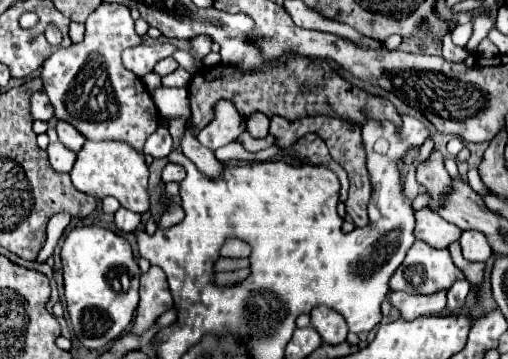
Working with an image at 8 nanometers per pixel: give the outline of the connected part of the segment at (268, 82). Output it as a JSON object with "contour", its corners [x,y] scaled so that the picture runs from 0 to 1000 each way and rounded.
{"contour":[[[569,156],[549,178],[537,184],[522,178],[514,195],[498,195],[498,201],[482,201],[470,184],[451,184],[451,178],[400,184],[392,201],[384,201],[372,234],[376,334],[388,362],[396,362],[419,334],[423,290],[431,279],[455,279],[478,329],[490,329],[502,312],[518,312],[526,329],[557,323],[565,334],[644,318],[699,345],[711,345],[715,329],[785,340],[785,312],[762,273],[734,267],[687,234],[644,178],[644,167],[608,162],[608,184],[604,184],[600,156],[577,156],[577,162]]]}

